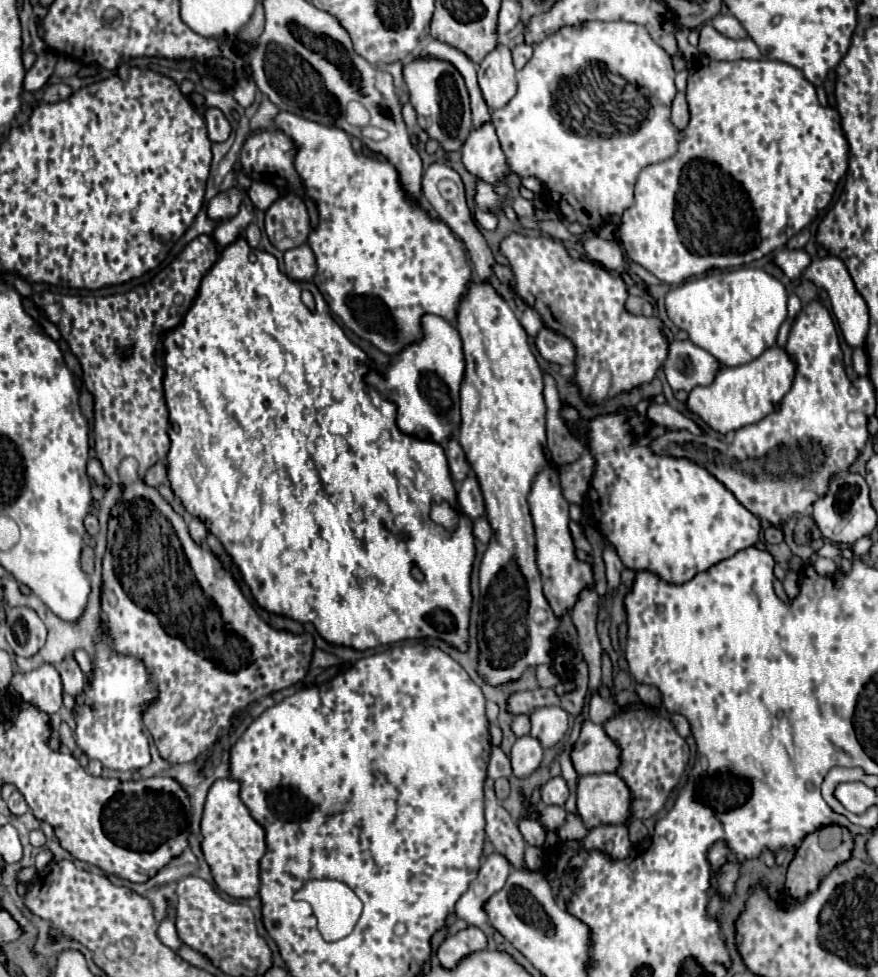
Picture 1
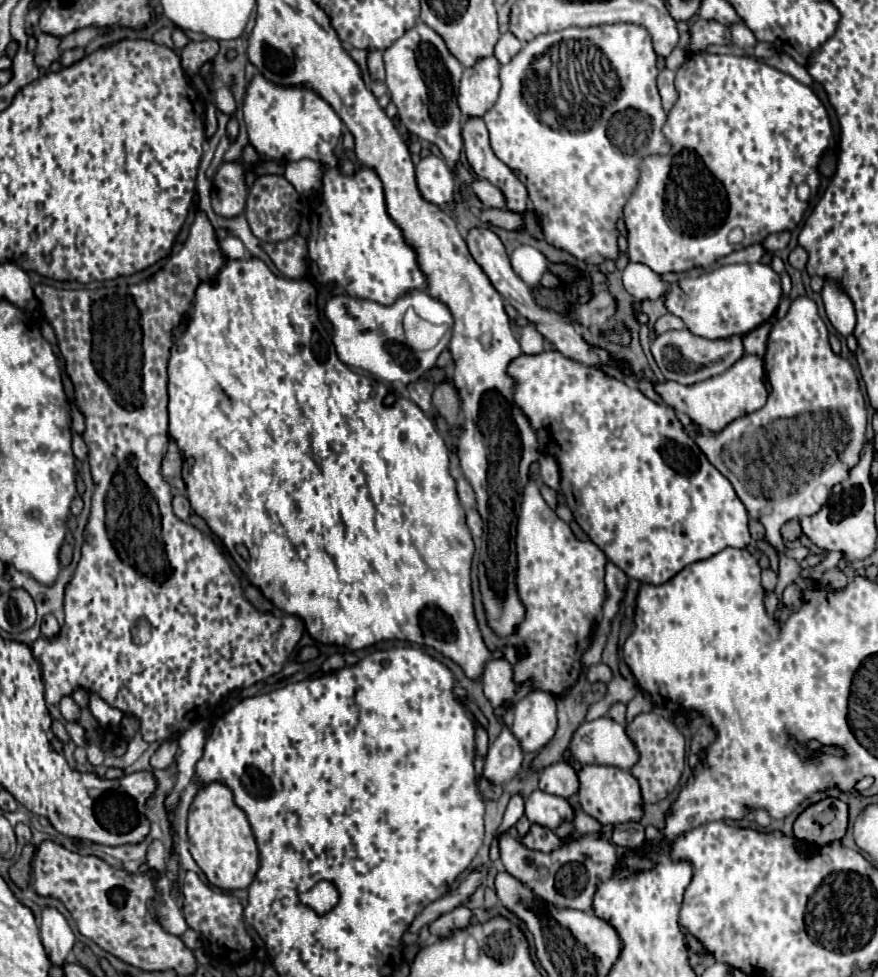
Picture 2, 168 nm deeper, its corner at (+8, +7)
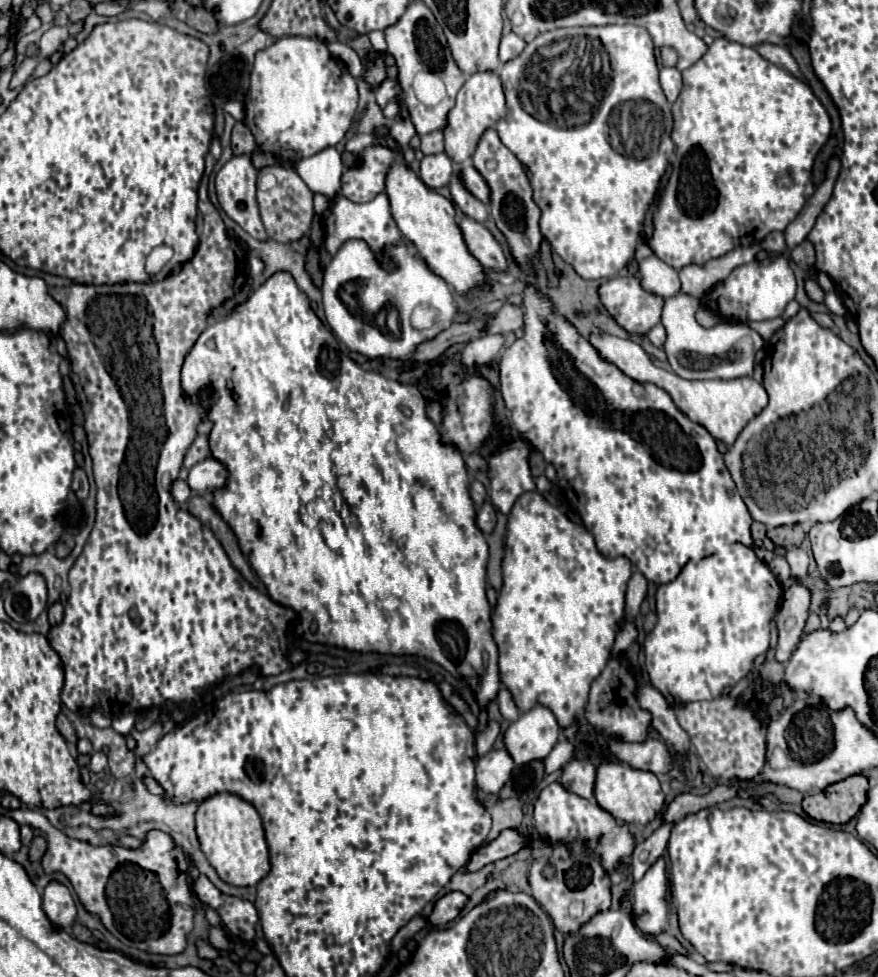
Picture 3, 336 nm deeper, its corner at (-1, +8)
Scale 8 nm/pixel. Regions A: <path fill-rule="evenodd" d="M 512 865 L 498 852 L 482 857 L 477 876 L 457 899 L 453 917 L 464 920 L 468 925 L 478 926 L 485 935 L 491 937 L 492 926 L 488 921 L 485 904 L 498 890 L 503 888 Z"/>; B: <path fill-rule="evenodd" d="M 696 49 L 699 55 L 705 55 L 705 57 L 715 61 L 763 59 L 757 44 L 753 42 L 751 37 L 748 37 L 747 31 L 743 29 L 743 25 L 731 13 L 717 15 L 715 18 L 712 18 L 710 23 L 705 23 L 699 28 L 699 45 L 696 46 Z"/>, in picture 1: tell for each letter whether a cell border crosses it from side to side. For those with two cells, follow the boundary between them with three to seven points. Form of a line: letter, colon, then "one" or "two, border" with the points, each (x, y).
A: one
B: two, border (711, 22), (714, 27), (728, 37), (735, 39), (747, 37)

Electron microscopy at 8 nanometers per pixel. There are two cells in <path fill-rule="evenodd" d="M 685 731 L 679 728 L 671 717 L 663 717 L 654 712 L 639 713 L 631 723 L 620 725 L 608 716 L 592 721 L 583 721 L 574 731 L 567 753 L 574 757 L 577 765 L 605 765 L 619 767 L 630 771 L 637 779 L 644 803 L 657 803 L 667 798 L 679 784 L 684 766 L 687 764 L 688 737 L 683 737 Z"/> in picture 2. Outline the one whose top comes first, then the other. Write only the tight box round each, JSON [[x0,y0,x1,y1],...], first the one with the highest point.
[[625,712,688,804],[567,716,638,771]]

